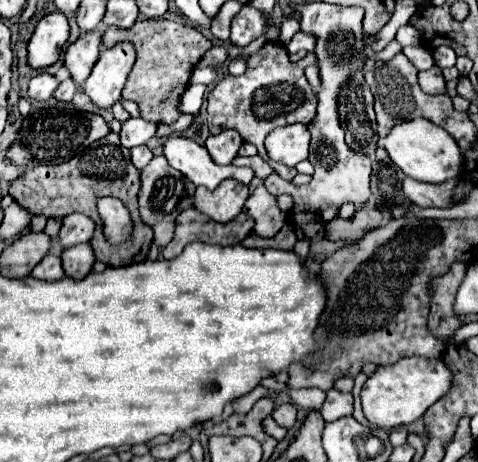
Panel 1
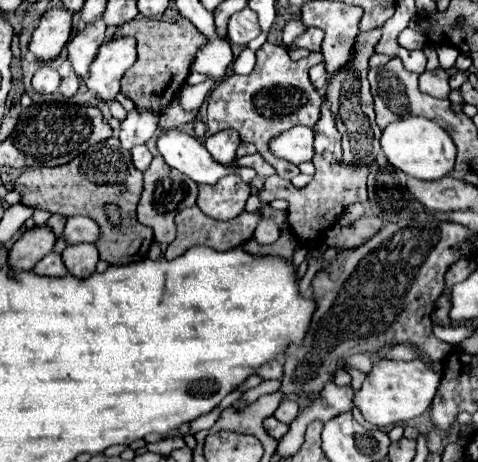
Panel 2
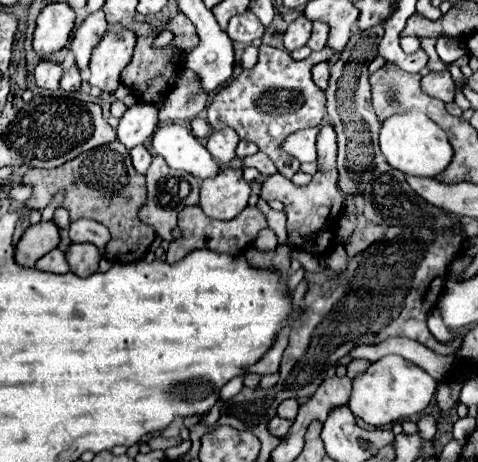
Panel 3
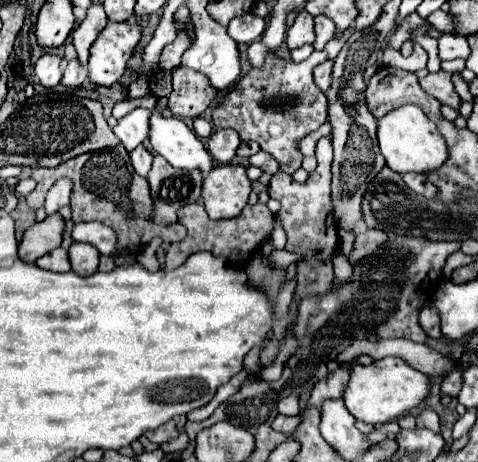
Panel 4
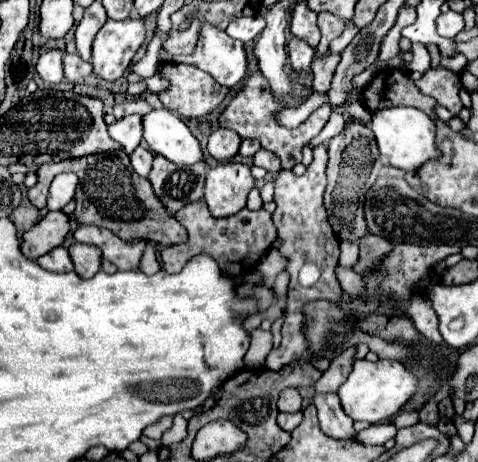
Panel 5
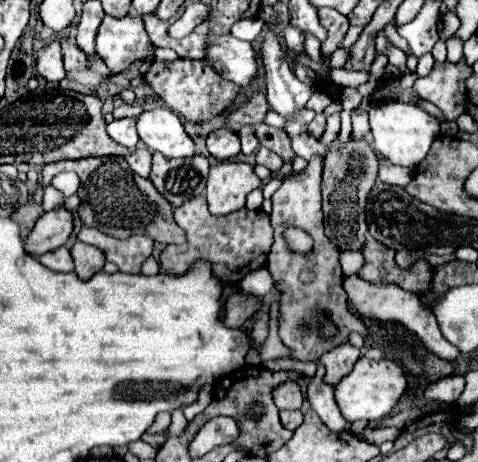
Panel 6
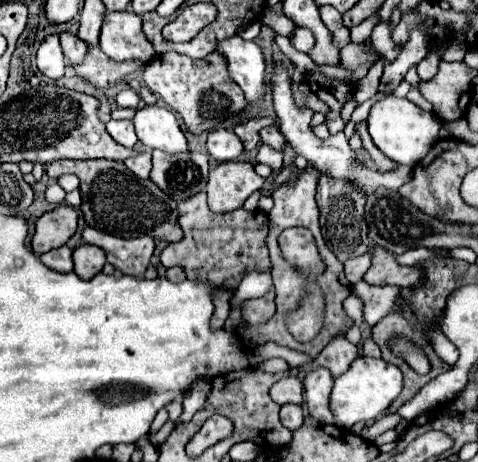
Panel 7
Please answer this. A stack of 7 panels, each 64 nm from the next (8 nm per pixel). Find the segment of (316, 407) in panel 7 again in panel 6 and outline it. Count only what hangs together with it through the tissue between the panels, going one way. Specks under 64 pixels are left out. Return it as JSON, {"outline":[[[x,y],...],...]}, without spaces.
{"outline":[[[320,366],[310,378],[308,384],[308,400],[312,410],[320,416],[320,420],[332,430],[332,432],[344,432],[350,430],[350,422],[346,422],[336,406],[334,400],[334,388],[330,384],[324,384],[324,368]]]}

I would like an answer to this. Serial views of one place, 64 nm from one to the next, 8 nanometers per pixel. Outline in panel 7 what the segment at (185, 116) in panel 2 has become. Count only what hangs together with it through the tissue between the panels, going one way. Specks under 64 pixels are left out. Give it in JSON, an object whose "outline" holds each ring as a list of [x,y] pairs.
{"outline":[[[216,50],[202,60],[194,60],[178,52],[166,52],[146,64],[144,82],[152,92],[160,94],[174,112],[178,112],[184,126],[192,134],[218,130],[220,124],[236,118],[248,106],[240,86],[228,78],[228,62]]]}

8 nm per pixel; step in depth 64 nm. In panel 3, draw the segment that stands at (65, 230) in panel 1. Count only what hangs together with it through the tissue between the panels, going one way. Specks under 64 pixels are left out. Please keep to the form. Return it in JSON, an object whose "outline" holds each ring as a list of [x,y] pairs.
{"outline":[[[76,220],[70,224],[70,240],[72,242],[90,242],[100,252],[104,252],[104,244],[108,244],[108,228],[94,220]]]}

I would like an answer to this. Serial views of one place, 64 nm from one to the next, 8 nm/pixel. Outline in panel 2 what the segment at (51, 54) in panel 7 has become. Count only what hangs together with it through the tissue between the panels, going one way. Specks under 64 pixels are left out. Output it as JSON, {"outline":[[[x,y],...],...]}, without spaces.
{"outline":[[[42,64],[32,78],[32,88],[36,92],[56,92],[58,84],[60,84],[60,74],[48,64]]]}

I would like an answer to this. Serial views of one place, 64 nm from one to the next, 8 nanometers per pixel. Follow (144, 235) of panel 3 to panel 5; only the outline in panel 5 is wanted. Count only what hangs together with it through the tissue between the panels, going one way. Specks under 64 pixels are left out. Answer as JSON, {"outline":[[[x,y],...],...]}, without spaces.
{"outline":[[[124,150],[108,152],[108,154],[92,154],[74,160],[62,160],[58,164],[42,164],[38,168],[38,182],[28,190],[28,198],[36,208],[44,208],[44,198],[48,194],[50,182],[60,172],[74,172],[80,178],[76,190],[76,220],[80,224],[104,226],[122,240],[154,240],[164,246],[182,244],[186,240],[186,230],[174,220],[172,214],[160,204],[156,194],[152,192],[152,184],[148,178],[136,176],[128,162],[128,154]]]}

